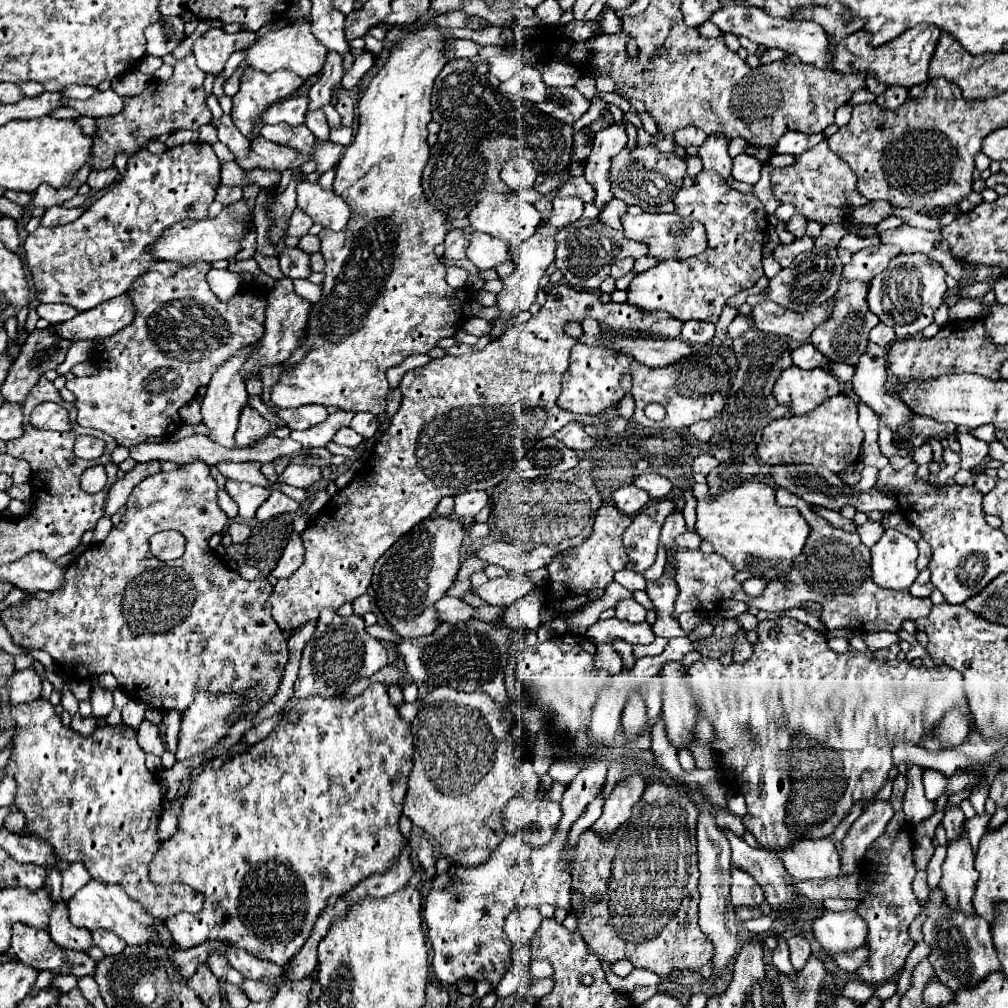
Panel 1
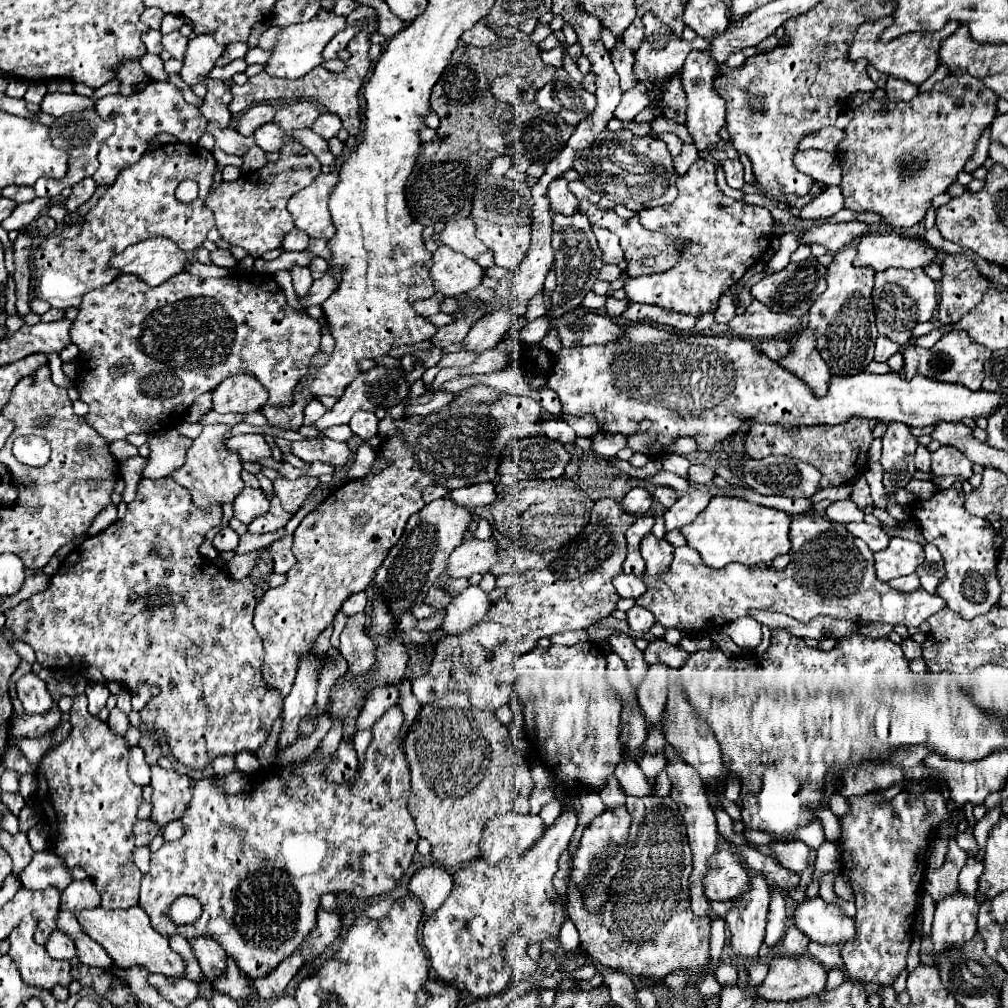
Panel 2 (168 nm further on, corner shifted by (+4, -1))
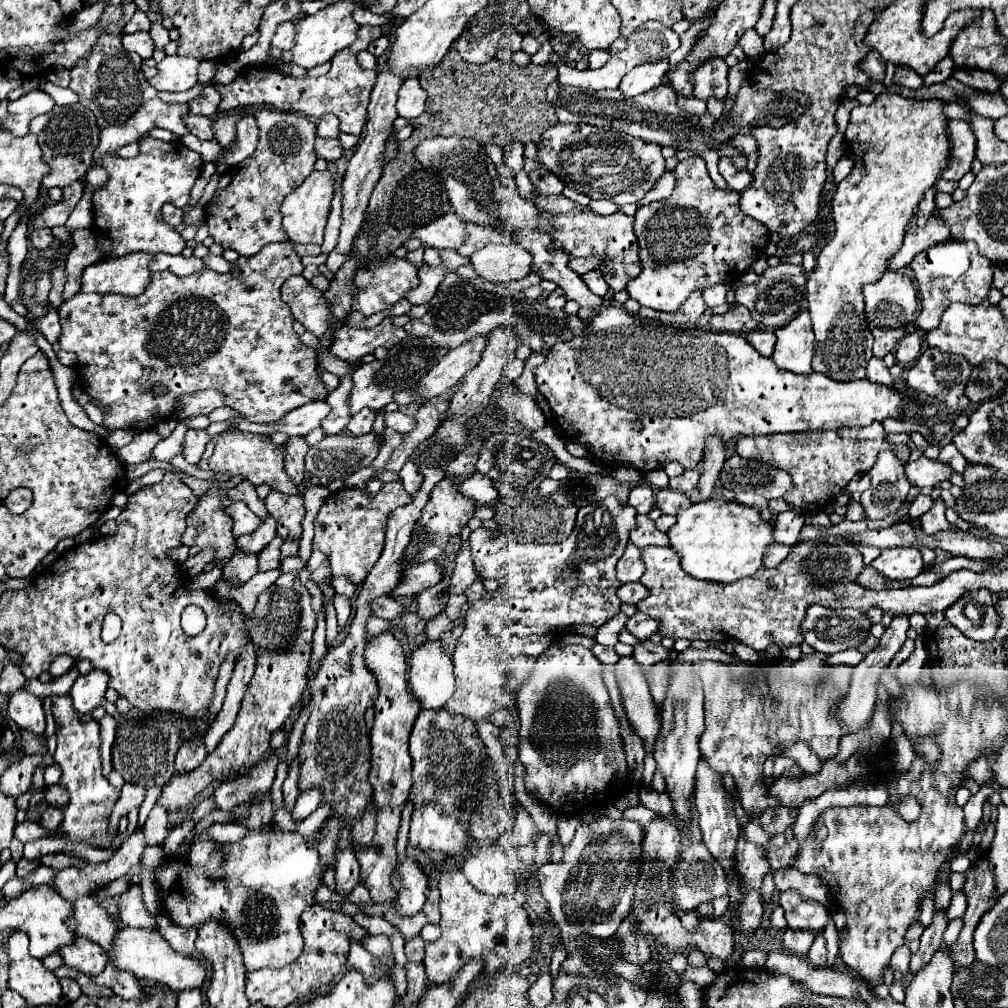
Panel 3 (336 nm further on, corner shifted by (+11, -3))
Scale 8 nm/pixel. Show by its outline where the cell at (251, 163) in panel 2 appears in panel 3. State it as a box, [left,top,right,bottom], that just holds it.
[212,115,238,147]

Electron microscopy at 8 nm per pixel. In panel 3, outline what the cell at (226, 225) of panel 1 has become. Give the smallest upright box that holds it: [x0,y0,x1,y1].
[80,251,150,297]

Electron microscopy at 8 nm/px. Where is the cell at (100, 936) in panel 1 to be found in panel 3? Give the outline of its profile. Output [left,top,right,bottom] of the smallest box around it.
[60,937,108,975]

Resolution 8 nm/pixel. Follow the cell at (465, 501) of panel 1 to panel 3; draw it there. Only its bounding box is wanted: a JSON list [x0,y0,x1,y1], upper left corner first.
[458,473,498,505]

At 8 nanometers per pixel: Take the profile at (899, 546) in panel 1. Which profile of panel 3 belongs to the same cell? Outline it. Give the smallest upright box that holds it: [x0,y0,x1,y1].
[872,547,924,581]

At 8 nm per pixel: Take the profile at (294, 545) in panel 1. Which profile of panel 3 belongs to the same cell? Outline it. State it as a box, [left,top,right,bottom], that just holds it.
[258,537,284,571]

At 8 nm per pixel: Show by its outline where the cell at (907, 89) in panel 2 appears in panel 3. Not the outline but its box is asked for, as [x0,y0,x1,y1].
[894,67,922,89]

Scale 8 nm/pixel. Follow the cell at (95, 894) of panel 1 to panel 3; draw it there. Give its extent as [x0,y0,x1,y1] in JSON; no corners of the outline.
[110,929,206,993]

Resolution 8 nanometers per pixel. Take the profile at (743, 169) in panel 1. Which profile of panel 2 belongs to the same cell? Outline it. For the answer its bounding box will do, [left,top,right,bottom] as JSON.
[723,159,743,189]

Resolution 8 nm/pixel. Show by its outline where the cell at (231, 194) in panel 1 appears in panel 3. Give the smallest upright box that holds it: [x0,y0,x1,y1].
[206,109,318,257]

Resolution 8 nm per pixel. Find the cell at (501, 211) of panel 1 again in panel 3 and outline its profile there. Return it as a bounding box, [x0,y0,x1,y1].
[470,243,532,283]

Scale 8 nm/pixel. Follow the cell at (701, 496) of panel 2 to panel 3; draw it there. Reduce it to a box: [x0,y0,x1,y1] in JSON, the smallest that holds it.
[698,435,726,501]

